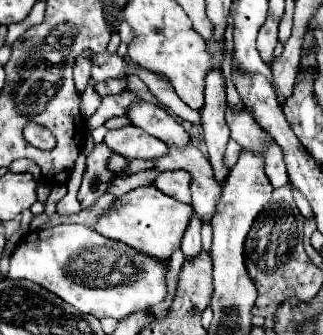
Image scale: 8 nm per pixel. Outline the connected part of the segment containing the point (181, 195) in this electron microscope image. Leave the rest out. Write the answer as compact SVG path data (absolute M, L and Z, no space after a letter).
M173 170L173 172L159 172L157 180L155 180L155 186L169 194L171 198L179 200L179 202L185 202L189 204L191 202L191 174L187 170Z

